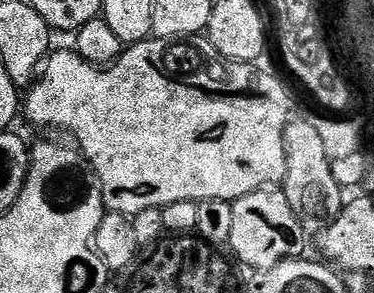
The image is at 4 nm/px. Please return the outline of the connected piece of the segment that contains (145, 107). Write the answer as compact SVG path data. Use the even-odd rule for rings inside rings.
M151 38L148 40L141 40L138 44L129 45L123 51L122 55L114 61L113 64L106 67L99 67L97 64L89 64L83 56L79 56L77 52L73 50L67 50L67 52L57 52L57 50L51 51L47 55L35 81L30 85L28 91L24 96L24 116L31 120L38 128L67 128L72 135L75 136L78 141L76 141L77 147L80 149L83 156L86 157L87 164L90 165L94 170L95 176L98 177L100 186L102 187L102 202L106 212L119 212L125 216L133 218L136 214L140 214L140 210L148 210L149 208L167 208L172 202L197 202L200 200L228 200L235 201L239 200L241 196L247 196L253 192L257 192L260 188L265 188L267 186L278 186L281 185L282 181L286 179L286 151L284 150L284 134L282 131L286 128L287 124L290 123L292 119L292 113L290 113L290 92L273 76L270 72L261 72L258 66L253 63L242 64L239 60L232 60L229 63L225 58L219 54L216 50L216 46L212 46L212 42L208 38L198 38L193 41L194 44L189 48L189 43L182 42L175 46L169 40L163 40L161 38Z

